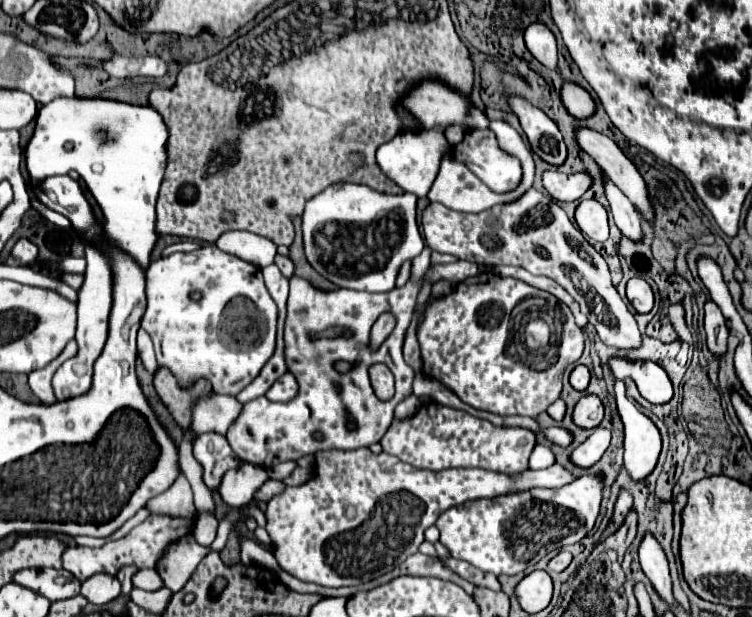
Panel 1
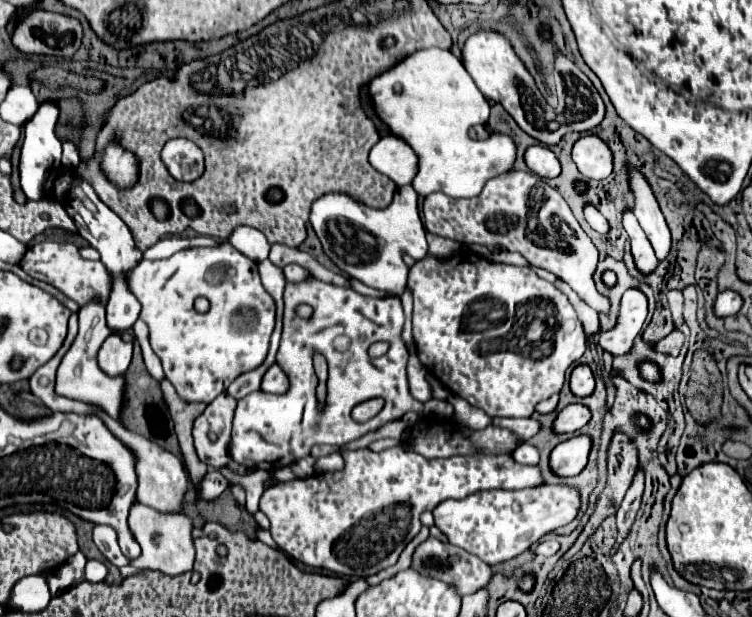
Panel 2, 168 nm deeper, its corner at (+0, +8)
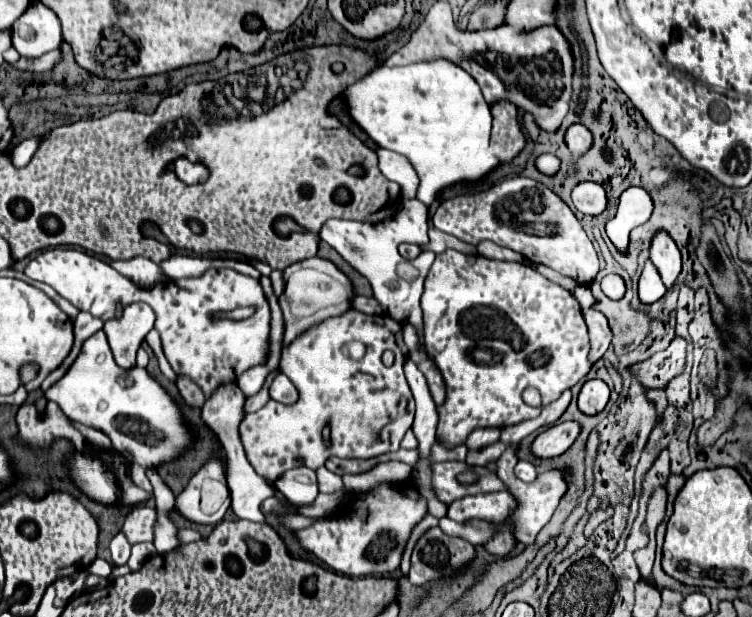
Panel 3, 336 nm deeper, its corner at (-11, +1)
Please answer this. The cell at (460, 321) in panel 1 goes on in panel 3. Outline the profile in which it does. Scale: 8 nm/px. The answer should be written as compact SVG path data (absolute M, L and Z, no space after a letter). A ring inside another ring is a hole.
M456 250L436 254L424 282L422 310L426 352L442 372L446 384L446 400L438 406L436 442L448 450L464 444L476 428L506 428L536 418L540 408L532 408L522 400L522 392L528 386L540 390L542 406L546 406L592 368L588 360L588 330L578 300L528 264L500 262Z

